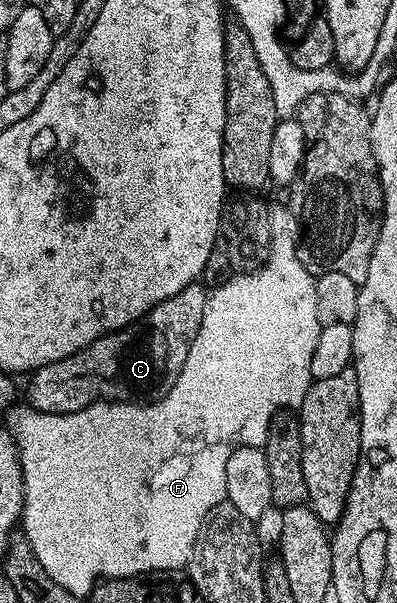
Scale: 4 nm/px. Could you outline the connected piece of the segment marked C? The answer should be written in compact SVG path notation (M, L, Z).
M201 284L183 288L144 316L123 327L96 338L79 352L63 360L32 371L28 405L41 414L70 414L92 406L94 402L135 402L144 404L162 398L179 380L183 360L203 324L207 290Z

